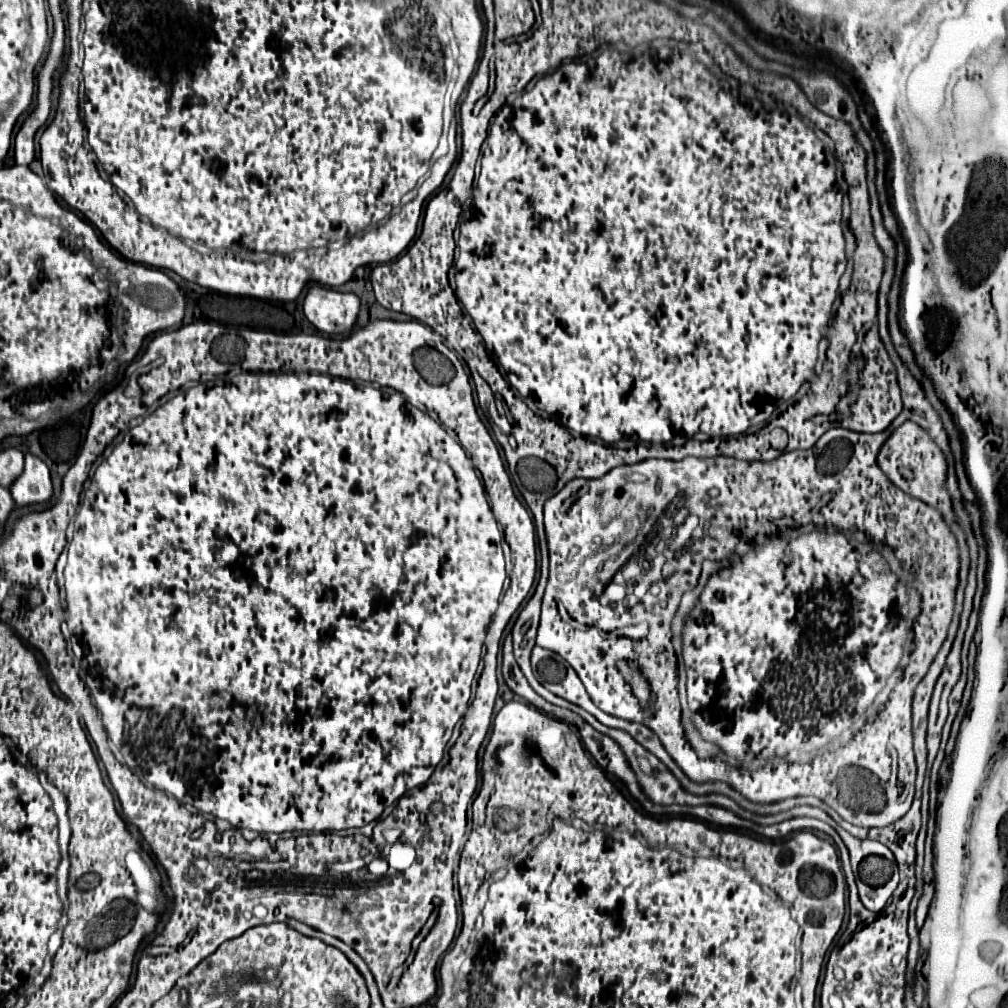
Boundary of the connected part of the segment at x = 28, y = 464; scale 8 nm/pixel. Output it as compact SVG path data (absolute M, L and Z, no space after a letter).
M24 455L24 471L10 485L10 493L18 505L44 503L52 495L52 481L46 463L32 455Z

